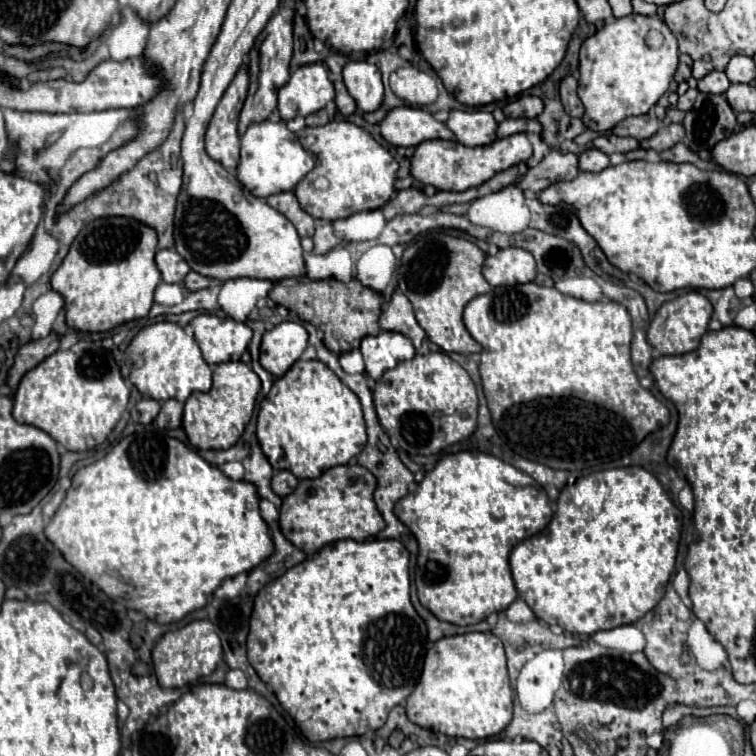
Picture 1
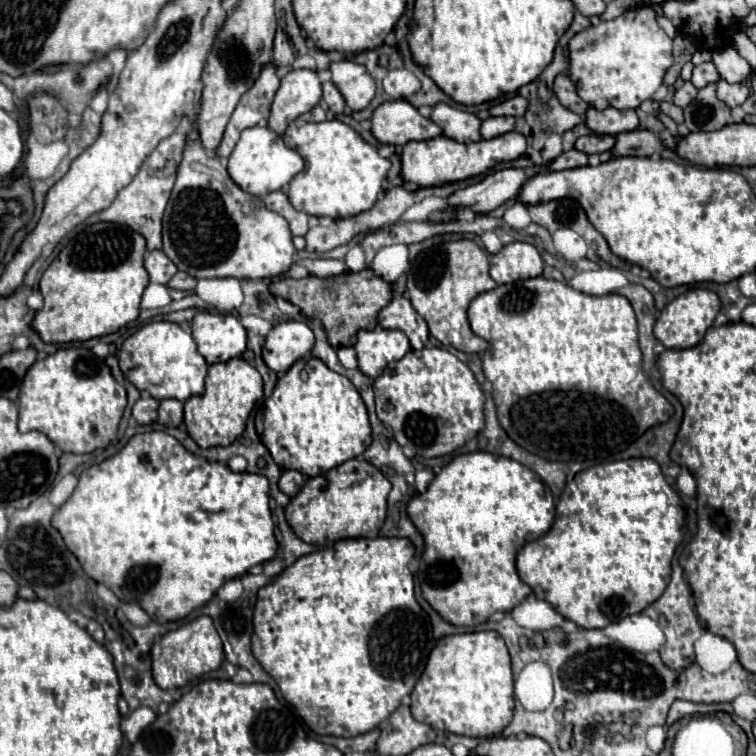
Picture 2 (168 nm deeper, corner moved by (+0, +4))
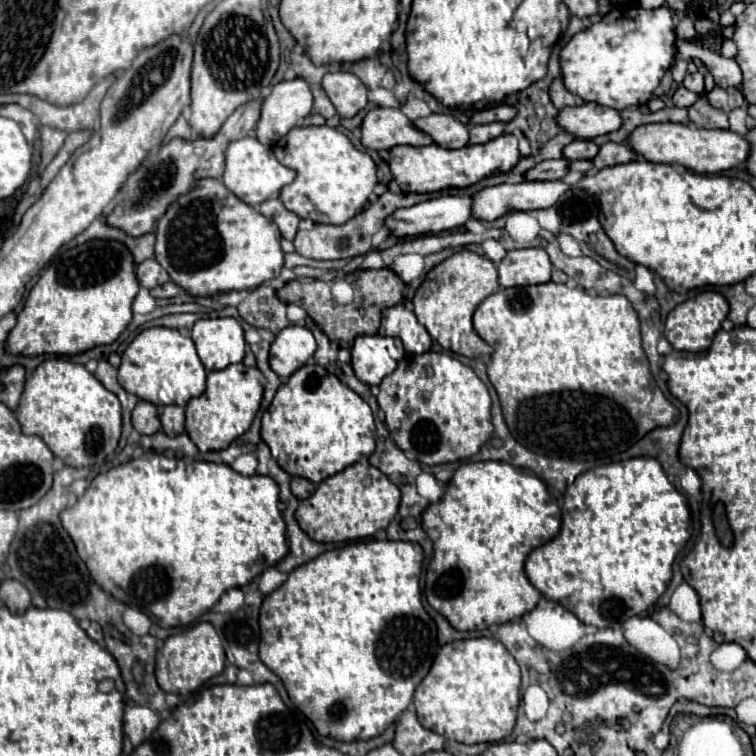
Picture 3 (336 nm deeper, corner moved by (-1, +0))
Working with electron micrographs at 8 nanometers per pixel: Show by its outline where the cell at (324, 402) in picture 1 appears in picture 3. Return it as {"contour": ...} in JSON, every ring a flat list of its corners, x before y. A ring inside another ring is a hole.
{"contour":[[306,364,298,368,298,372,294,372,288,382,278,388,268,412,270,416,262,418,262,440,270,446,272,456,276,458,280,468,290,476,300,476,318,484,324,478,342,472,350,464,368,458,376,448,374,418,370,406,354,390,350,390,344,382,340,382,334,374,318,364]]}

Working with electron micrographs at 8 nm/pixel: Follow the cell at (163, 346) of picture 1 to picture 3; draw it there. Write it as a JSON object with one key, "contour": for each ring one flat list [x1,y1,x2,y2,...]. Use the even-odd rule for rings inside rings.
{"contour":[[146,328,142,330,122,354,118,368,118,382,130,394,156,406,178,404,186,406,188,400,200,396,206,388,206,368,202,366,192,338,182,336,172,328]]}

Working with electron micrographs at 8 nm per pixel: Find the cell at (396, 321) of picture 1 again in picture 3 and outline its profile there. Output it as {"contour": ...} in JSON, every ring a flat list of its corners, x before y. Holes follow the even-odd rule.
{"contour":[[396,304,382,312,382,324,378,334,400,338,408,354,424,354,432,346,428,330,418,322,414,312,406,310,402,304]]}

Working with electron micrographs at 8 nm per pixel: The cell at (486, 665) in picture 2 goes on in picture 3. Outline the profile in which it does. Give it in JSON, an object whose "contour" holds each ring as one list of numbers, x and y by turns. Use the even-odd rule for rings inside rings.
{"contour":[[496,638,456,640,442,646,414,694,420,724,462,744,498,742,506,738,516,724,518,702,520,666]]}

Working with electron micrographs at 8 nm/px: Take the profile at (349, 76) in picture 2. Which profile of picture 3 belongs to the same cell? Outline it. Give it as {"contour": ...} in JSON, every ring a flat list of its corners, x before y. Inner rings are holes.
{"contour":[[332,72,322,80,322,88,342,118,356,116,368,104,368,88,352,72]]}

